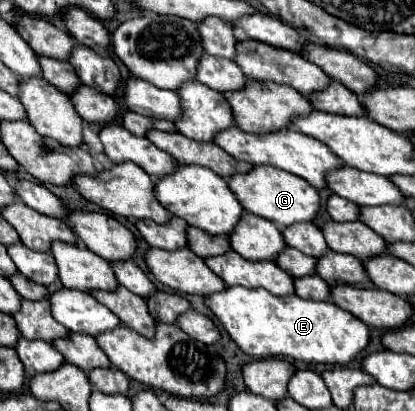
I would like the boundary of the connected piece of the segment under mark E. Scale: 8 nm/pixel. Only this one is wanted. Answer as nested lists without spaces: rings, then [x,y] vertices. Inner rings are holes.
[[[227,287],[221,293],[213,293],[205,297],[205,303],[215,313],[215,317],[221,321],[223,329],[235,339],[235,343],[241,347],[243,353],[255,357],[255,359],[267,359],[267,357],[291,357],[305,363],[325,363],[325,365],[349,365],[357,355],[361,355],[369,345],[369,327],[357,319],[355,315],[349,315],[345,309],[331,301],[307,301],[297,295],[289,297],[275,297],[265,289],[247,289],[247,287]]]

